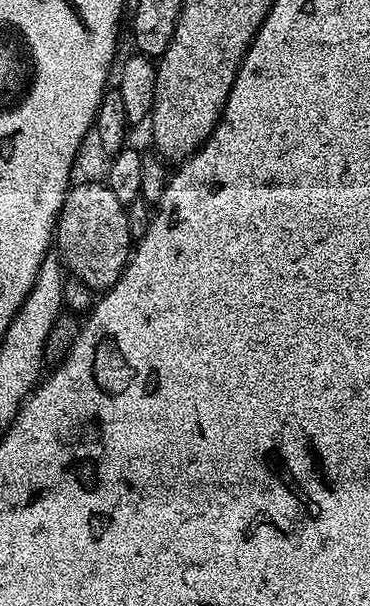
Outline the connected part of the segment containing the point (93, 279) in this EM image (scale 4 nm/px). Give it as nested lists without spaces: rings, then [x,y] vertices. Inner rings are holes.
[[[105,182],[82,183],[66,192],[56,228],[56,251],[63,268],[94,293],[105,293],[116,285],[132,254],[127,204],[121,203]]]

